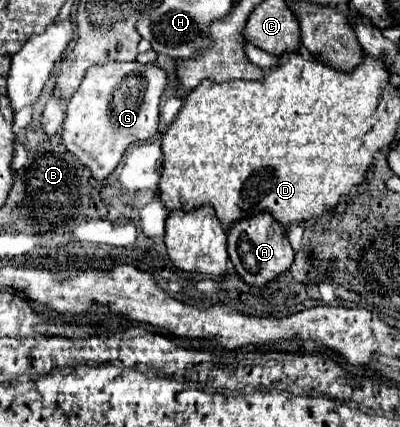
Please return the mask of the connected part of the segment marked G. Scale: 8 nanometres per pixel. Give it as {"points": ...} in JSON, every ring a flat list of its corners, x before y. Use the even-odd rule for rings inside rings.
{"points":[[108,61,92,65,78,91,68,101,62,143,96,179,108,177,128,145,148,141,158,131,158,103,166,85,168,75,156,63]]}

